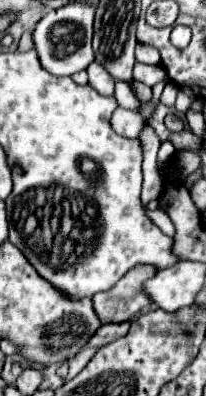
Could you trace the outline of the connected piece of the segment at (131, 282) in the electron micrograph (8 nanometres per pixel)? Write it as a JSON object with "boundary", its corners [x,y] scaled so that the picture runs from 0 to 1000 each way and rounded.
{"boundary":[[[655,677],[646,687],[617,687],[539,732],[481,737],[442,753],[451,783],[490,818],[578,818],[636,808],[684,778],[723,768],[704,758],[704,742],[684,737],[684,717],[723,707],[762,687],[752,677]]]}

